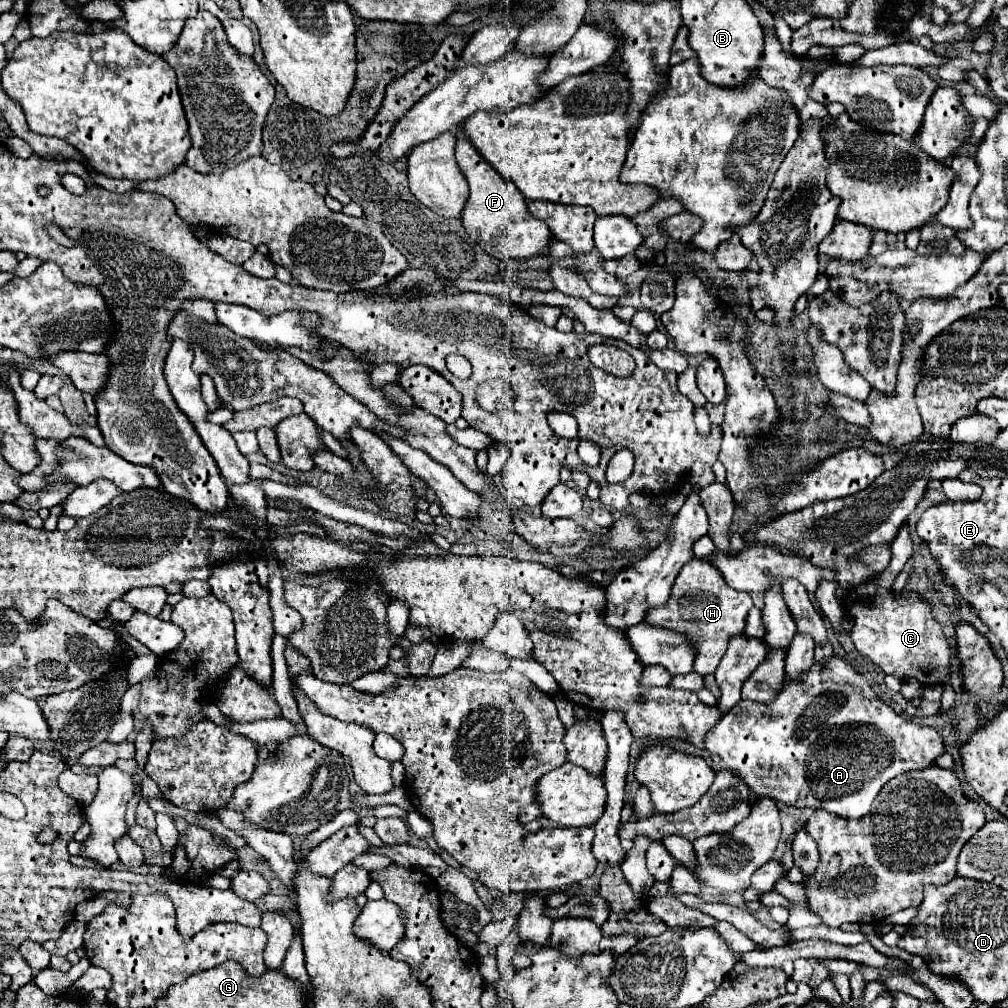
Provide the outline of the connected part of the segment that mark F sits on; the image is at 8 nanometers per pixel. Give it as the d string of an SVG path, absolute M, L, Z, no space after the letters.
M461 126L457 128L457 148L455 158L459 170L469 182L469 200L463 210L463 226L473 242L477 242L489 256L499 260L531 260L545 256L551 242L549 226L529 214L523 194L513 182L507 182L495 168L491 168L475 152L469 140L465 140Z

